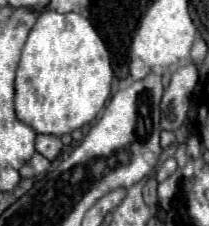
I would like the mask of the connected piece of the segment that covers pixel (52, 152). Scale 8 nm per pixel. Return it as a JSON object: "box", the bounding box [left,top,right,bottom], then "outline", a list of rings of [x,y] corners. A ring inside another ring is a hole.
{"box":[36,136,62,160],"outline":[[[36,136],[36,152],[46,156],[48,160],[54,160],[62,150],[62,142],[58,136]]]}

